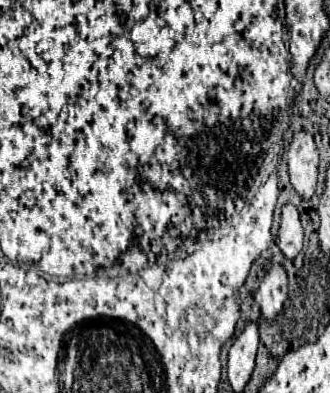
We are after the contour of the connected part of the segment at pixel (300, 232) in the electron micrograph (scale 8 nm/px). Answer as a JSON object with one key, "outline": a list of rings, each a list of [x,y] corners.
{"outline":[[[286,203],[282,207],[282,219],[280,219],[280,233],[278,233],[278,245],[280,251],[292,259],[300,253],[302,249],[302,239],[304,239],[304,229],[300,221],[300,211],[296,205]]]}

